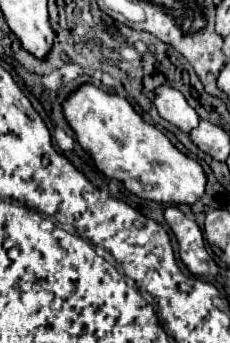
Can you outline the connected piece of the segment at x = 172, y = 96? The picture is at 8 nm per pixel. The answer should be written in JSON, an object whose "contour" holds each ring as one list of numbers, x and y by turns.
{"contour":[[173,87,155,89,155,107,163,119,167,119,185,133,193,131,201,121,197,111,183,97,183,93]]}

